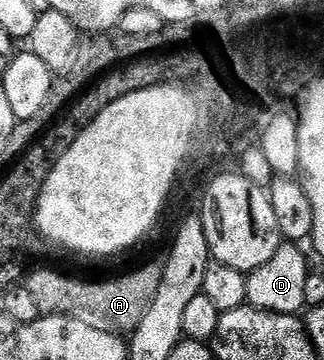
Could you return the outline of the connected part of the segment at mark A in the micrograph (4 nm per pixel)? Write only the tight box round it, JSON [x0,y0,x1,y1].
[25,259,163,334]

